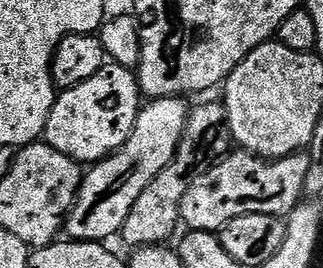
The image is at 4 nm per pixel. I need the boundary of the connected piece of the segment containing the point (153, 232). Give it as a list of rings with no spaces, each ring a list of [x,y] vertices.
[[[223,102],[200,103],[188,112],[186,129],[182,133],[182,141],[178,145],[172,163],[142,189],[142,197],[134,201],[130,209],[130,217],[126,217],[122,239],[129,243],[129,248],[155,247],[169,242],[168,238],[181,226],[180,210],[182,197],[186,197],[186,189],[194,185],[196,178],[206,173],[225,155],[233,150],[234,140],[230,133],[230,125],[226,117]]]

